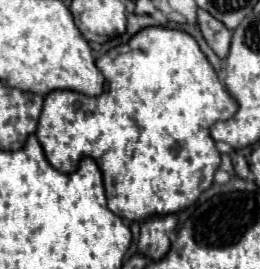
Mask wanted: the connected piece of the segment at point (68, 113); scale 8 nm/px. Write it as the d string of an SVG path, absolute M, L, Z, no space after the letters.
M150 26L150 28L140 30L126 44L120 44L120 46L112 48L110 52L106 52L102 58L96 60L96 66L98 66L98 70L106 78L106 86L104 86L104 92L100 96L88 98L88 96L82 96L82 94L70 92L70 90L54 90L54 92L50 92L44 98L44 110L42 110L40 120L38 120L36 136L38 136L38 140L40 140L42 148L44 148L44 154L46 154L48 162L56 170L60 170L64 174L72 174L72 172L76 172L76 168L78 168L78 164L80 164L82 158L88 158L88 156L94 158L100 164L100 170L102 170L102 176L104 176L104 188L106 188L108 208L116 216L120 216L124 220L130 220L130 222L132 220L146 220L148 216L168 216L168 214L176 214L176 212L192 206L194 200L198 200L198 196L212 186L214 172L220 166L220 152L216 150L214 140L210 136L210 126L216 124L216 122L220 122L220 120L232 118L232 114L236 112L234 98L226 92L224 84L218 80L214 68L210 66L210 62L206 60L206 56L198 48L196 40L190 34L180 32L180 30L168 30L168 28L160 28L160 26Z

